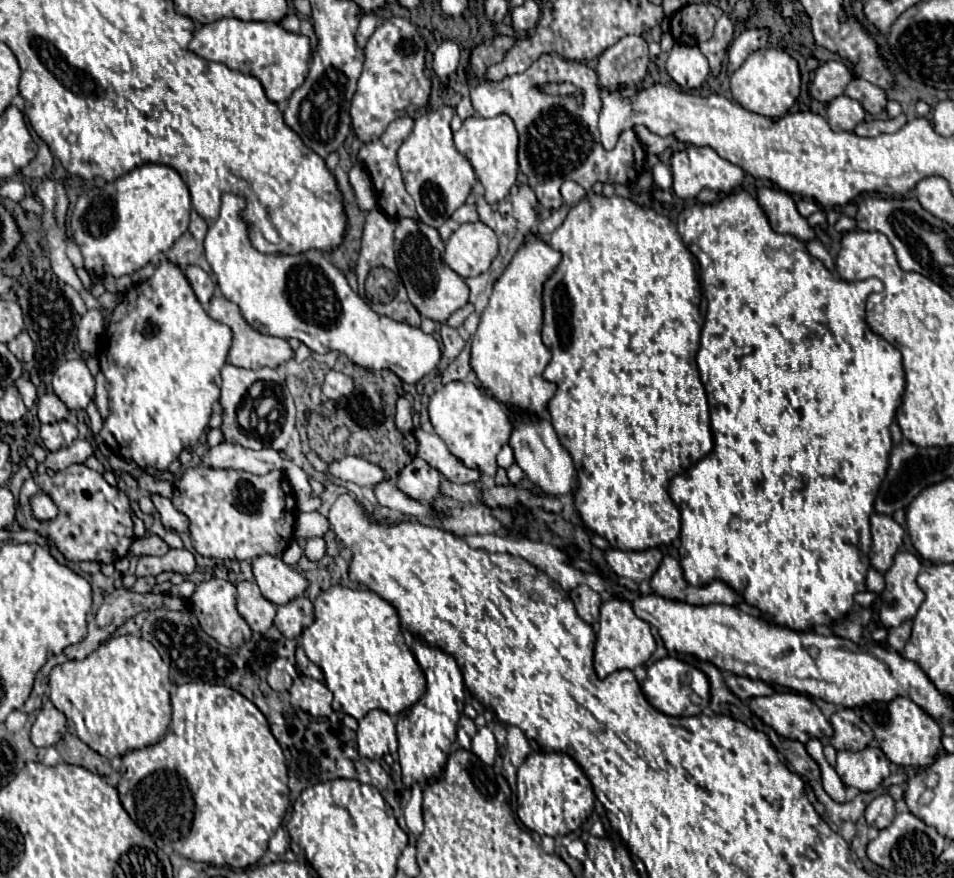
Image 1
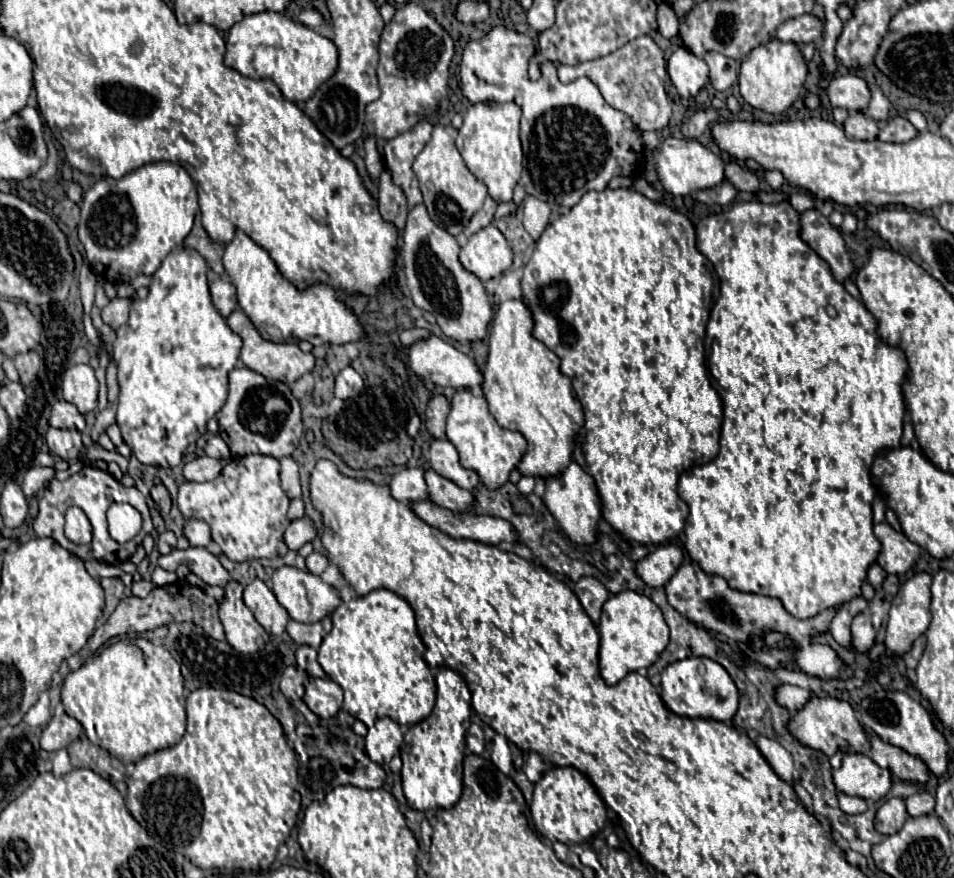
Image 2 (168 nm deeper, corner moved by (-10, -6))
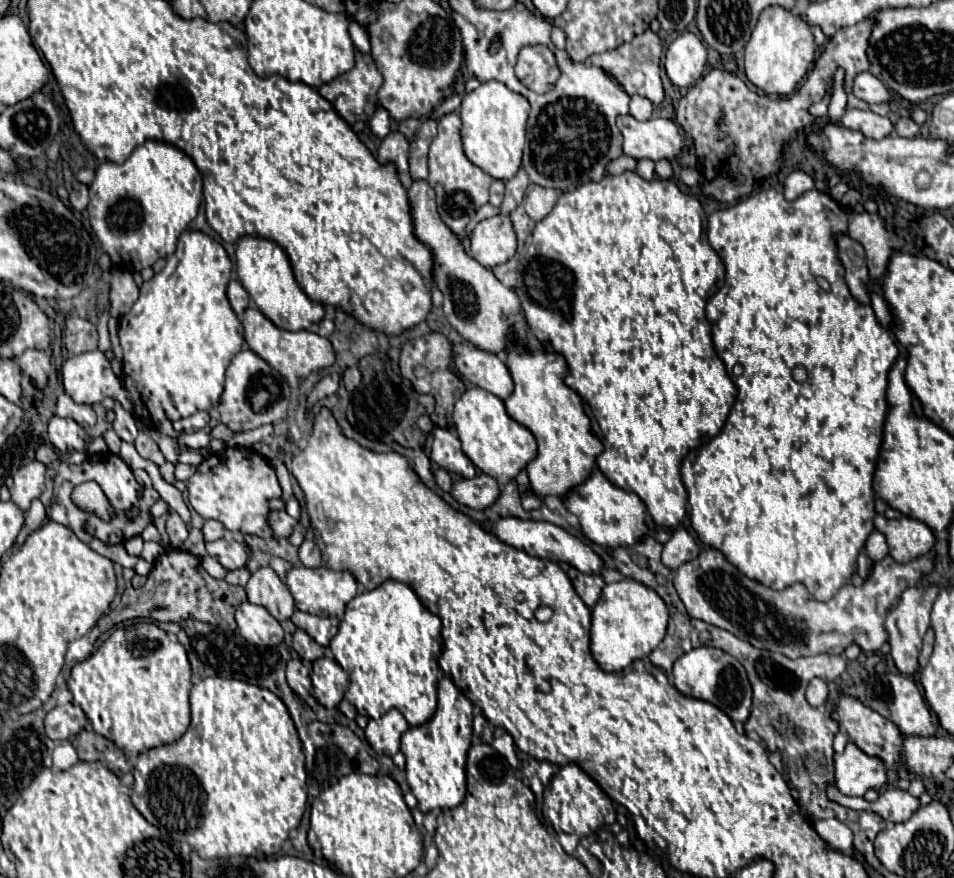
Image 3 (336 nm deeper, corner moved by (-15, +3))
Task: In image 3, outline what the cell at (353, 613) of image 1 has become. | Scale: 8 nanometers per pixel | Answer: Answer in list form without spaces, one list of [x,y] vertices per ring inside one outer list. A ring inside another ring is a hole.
[[[386,581],[374,591],[356,595],[340,621],[338,635],[330,641],[334,659],[350,671],[346,699],[360,715],[378,719],[388,709],[398,709],[404,719],[418,727],[436,711],[436,687],[444,677],[438,657],[442,653],[440,619],[432,615],[416,593],[400,581]]]

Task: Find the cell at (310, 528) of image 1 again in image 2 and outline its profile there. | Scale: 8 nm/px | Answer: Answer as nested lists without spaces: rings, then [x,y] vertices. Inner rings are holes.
[[[303,516],[293,520],[285,530],[285,544],[289,546],[289,550],[297,552],[305,542],[311,542],[315,536],[317,536],[317,526],[313,524],[311,518]]]

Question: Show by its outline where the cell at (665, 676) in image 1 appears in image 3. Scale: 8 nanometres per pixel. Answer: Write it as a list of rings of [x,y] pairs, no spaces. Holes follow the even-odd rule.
[[[698,647],[698,649],[684,653],[674,663],[674,687],[684,695],[704,699],[704,701],[716,705],[732,721],[746,723],[750,717],[752,687],[750,687],[750,681],[746,677],[746,671],[736,657],[724,653],[716,647]]]

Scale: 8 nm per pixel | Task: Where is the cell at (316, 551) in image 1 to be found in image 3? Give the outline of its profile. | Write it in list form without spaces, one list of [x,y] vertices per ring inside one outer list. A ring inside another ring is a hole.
[[[304,541],[298,547],[298,557],[302,561],[304,567],[320,567],[322,565],[322,557],[320,557],[320,549],[316,547],[314,541]]]

